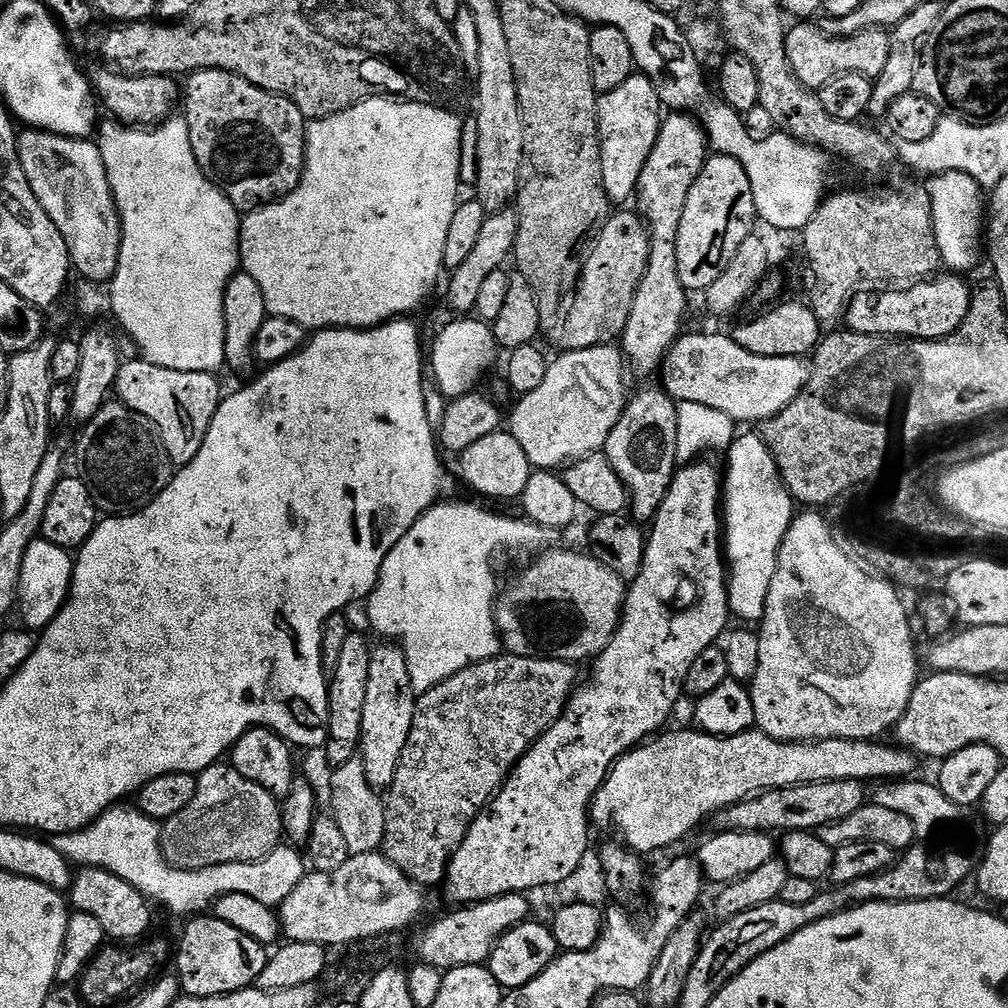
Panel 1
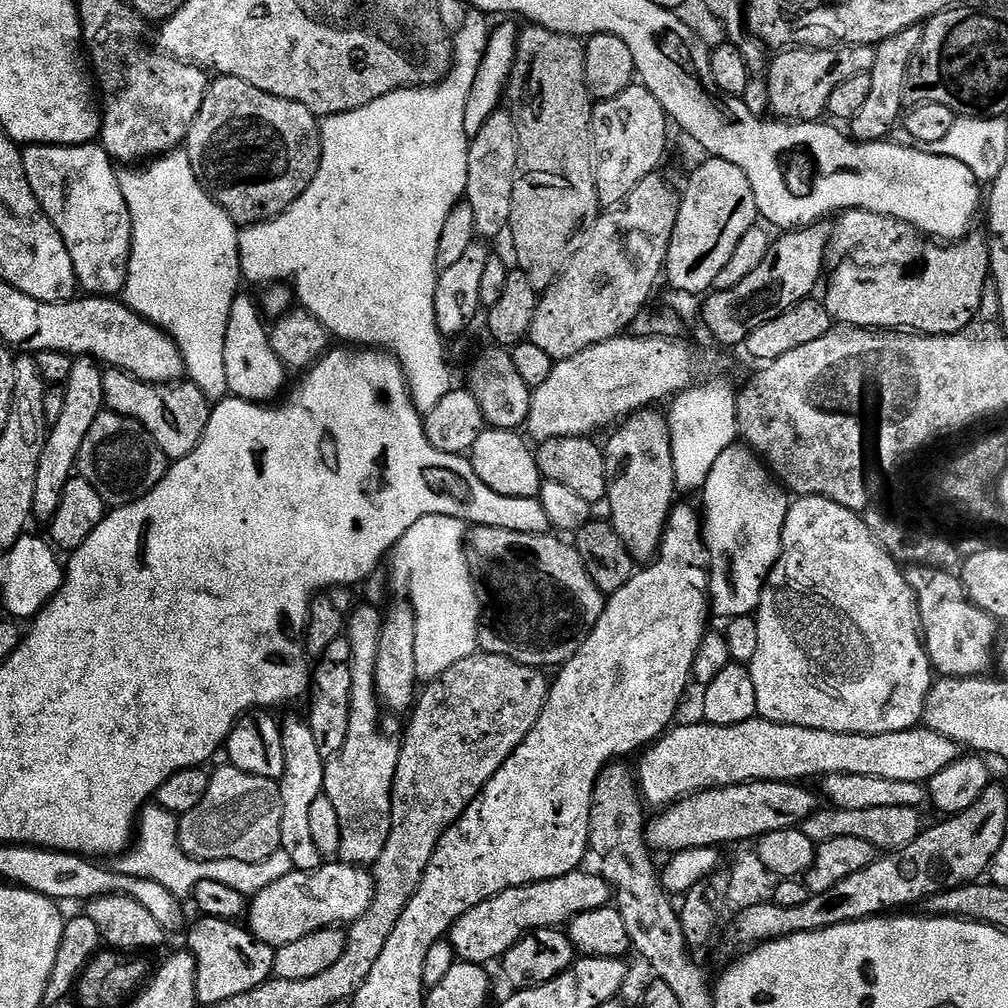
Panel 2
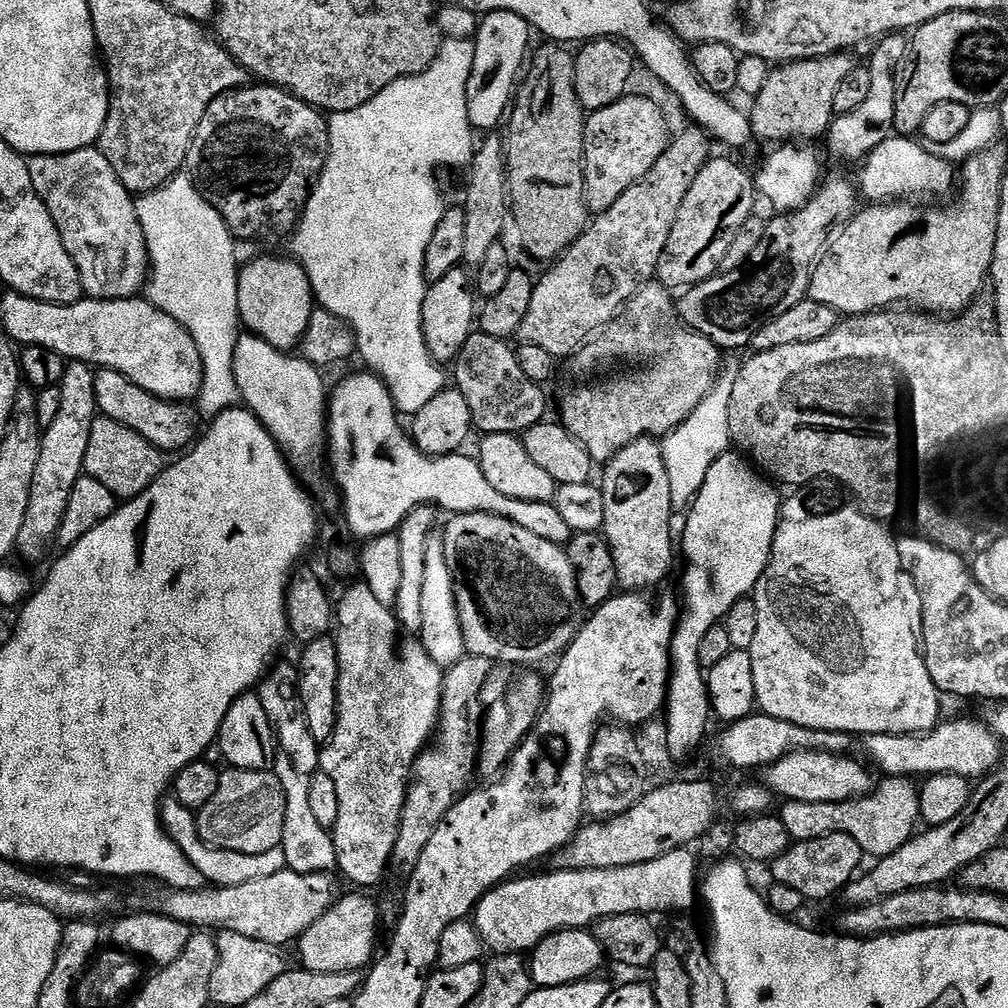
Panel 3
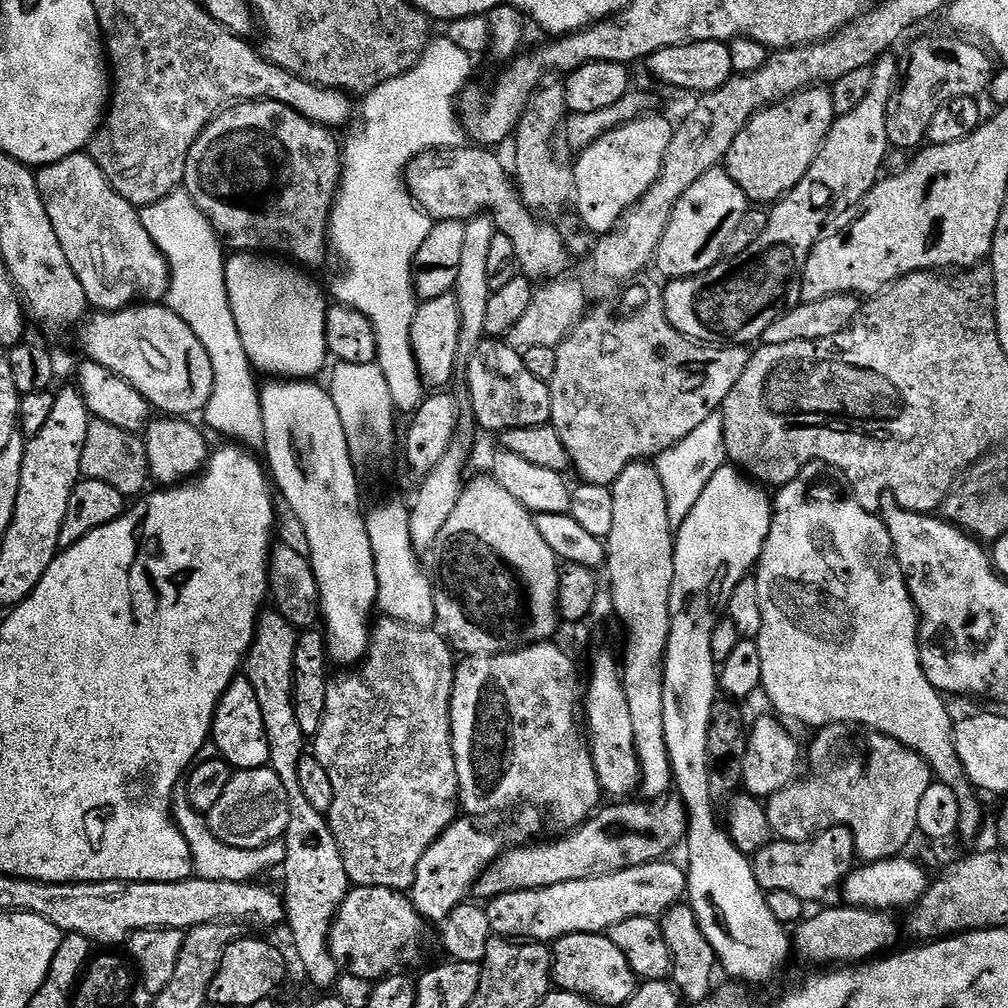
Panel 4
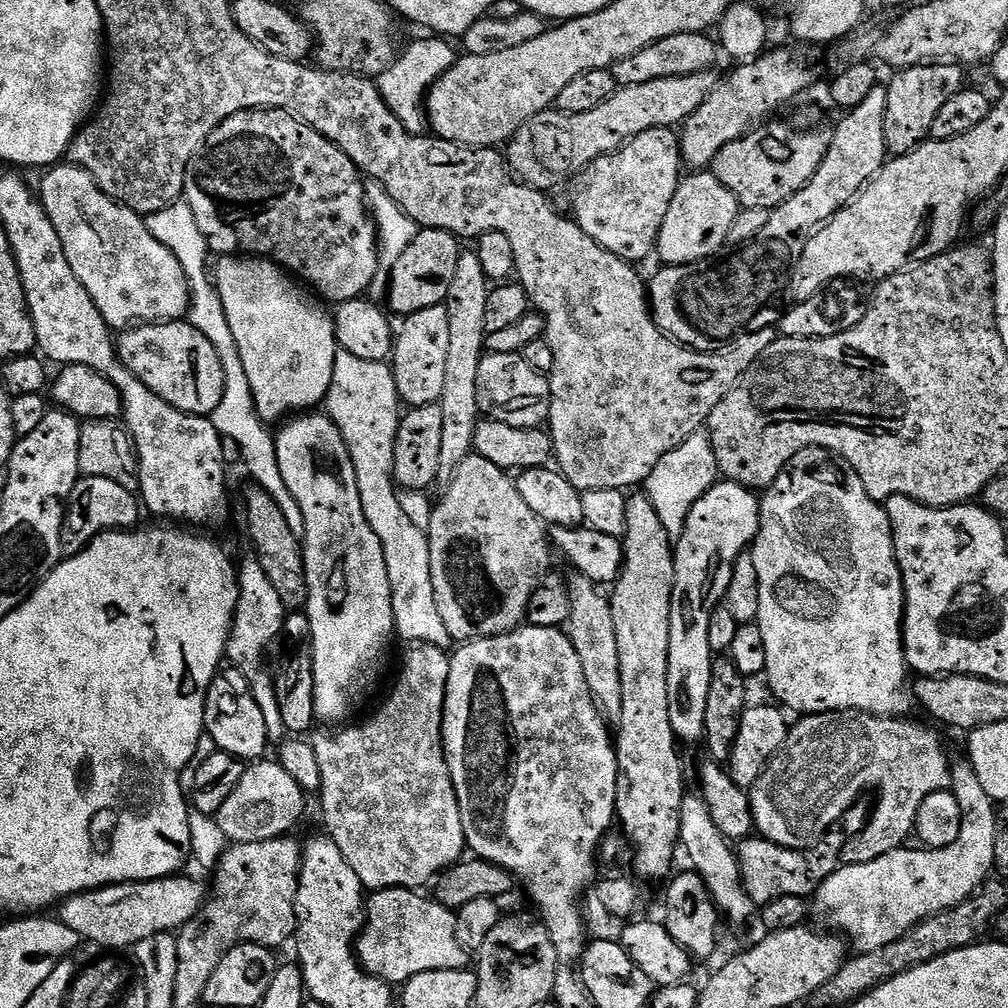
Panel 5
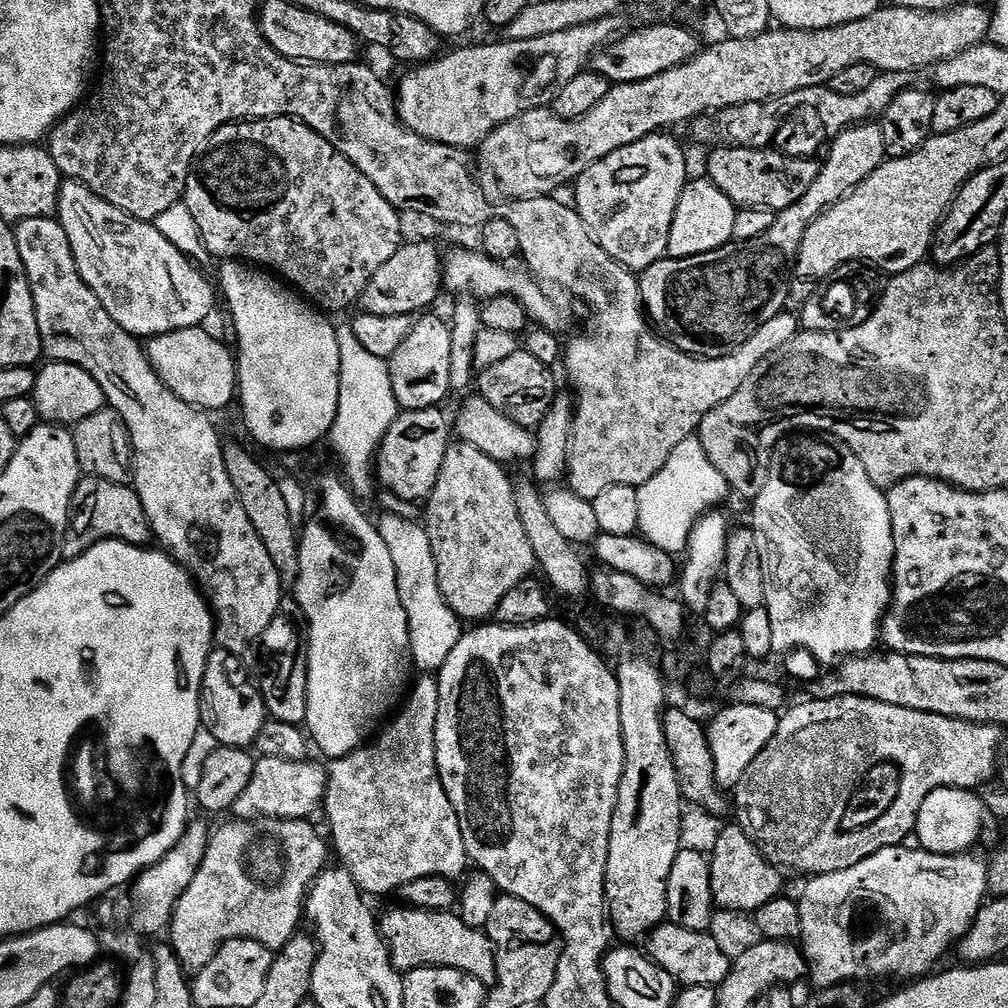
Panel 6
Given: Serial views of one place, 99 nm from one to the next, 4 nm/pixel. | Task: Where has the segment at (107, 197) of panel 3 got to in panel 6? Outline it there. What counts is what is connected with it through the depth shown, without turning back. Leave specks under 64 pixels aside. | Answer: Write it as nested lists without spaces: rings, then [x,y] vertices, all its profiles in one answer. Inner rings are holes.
[[[68,180],[67,182],[61,183],[58,219],[62,230],[66,230],[66,238],[70,238],[70,250],[74,254],[74,262],[78,266],[78,274],[82,274],[86,286],[90,286],[90,290],[94,290],[94,294],[98,294],[98,302],[102,302],[102,306],[106,306],[106,314],[110,314],[110,318],[114,318],[114,322],[118,322],[118,326],[122,326],[122,330],[126,330],[131,336],[151,338],[153,336],[161,336],[162,334],[170,334],[174,330],[182,330],[183,328],[201,327],[205,323],[203,320],[211,314],[216,300],[218,304],[218,292],[214,287],[213,281],[211,284],[196,269],[199,267],[193,261],[189,260],[187,256],[183,256],[169,240],[162,238],[162,234],[156,228],[155,223],[139,220],[122,210],[118,210],[114,206],[110,206],[110,202],[98,198],[98,194],[94,194],[85,184],[79,184],[77,180]]]

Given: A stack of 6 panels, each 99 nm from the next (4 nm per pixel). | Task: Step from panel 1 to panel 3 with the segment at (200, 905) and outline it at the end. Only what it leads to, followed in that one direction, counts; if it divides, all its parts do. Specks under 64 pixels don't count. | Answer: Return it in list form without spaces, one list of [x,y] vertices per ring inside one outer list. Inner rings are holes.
[[[174,794],[165,795],[162,801],[162,823],[165,832],[182,850],[184,857],[196,867],[209,885],[218,888],[242,886],[244,882],[254,882],[258,878],[270,878],[270,874],[285,871],[286,854],[283,848],[275,848],[266,854],[246,855],[234,854],[230,850],[207,848],[198,834],[196,825],[197,813],[193,809],[182,806]]]

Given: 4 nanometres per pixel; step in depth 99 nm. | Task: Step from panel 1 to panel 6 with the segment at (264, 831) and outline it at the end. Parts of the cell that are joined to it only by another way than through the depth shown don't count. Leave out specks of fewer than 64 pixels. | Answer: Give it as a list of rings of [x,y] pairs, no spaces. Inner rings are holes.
[[[260,756],[254,766],[254,778],[250,786],[242,790],[234,809],[237,820],[271,818],[274,820],[302,820],[311,817],[311,812],[321,807],[328,789],[328,770],[322,763],[312,764],[311,759],[283,760]]]

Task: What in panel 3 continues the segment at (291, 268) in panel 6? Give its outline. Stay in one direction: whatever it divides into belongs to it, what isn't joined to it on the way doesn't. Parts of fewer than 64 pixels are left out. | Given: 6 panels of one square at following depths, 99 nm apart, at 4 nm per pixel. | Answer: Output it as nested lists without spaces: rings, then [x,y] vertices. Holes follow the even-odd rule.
[[[252,87],[236,88],[210,102],[202,122],[198,122],[198,130],[192,135],[186,172],[204,200],[224,219],[236,240],[261,242],[271,236],[287,237],[295,229],[308,202],[310,185],[319,177],[328,157],[328,122],[325,113],[291,96],[283,88]]]

